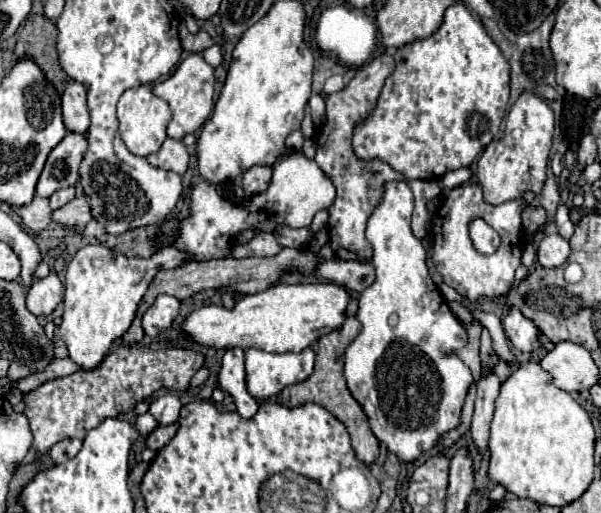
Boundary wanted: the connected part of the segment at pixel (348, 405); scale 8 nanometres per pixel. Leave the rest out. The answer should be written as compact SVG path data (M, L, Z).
M346 314L346 320L344 320L342 328L332 330L330 334L324 334L318 340L316 366L314 366L314 372L308 376L308 380L298 382L298 384L292 384L292 386L286 386L280 392L280 402L284 406L288 406L288 408L298 406L298 404L306 404L306 402L314 402L314 404L324 406L328 412L332 412L346 426L346 430L348 430L348 434L352 438L352 448L354 448L358 460L362 460L364 464L372 464L376 460L376 456L378 456L378 438L370 430L368 418L366 418L362 406L350 394L350 390L346 386L346 380L344 380L344 374L342 374L342 368L344 368L344 350L358 336L358 332L360 332L358 318Z

